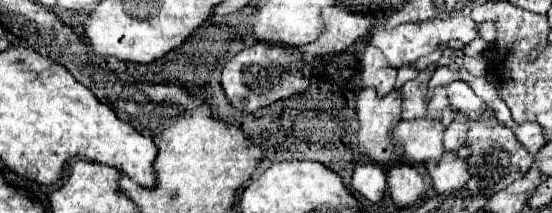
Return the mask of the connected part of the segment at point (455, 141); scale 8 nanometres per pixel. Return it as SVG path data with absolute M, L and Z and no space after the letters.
M451 123L445 129L445 151L457 151L463 145L463 123Z

